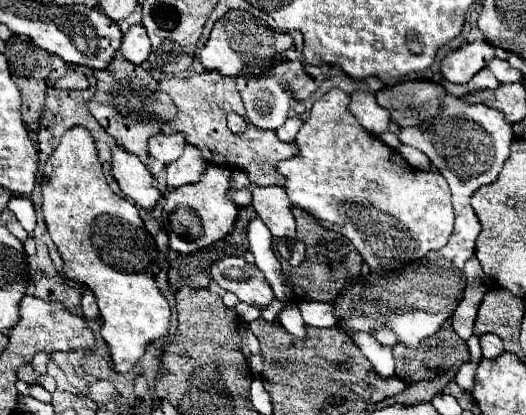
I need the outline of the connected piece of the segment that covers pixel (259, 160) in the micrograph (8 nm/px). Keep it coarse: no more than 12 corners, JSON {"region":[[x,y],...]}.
{"region":[[234,77],[164,79],[182,131],[202,157],[242,169],[256,187],[284,185],[276,163],[298,155],[274,131],[236,135],[244,113]]}

